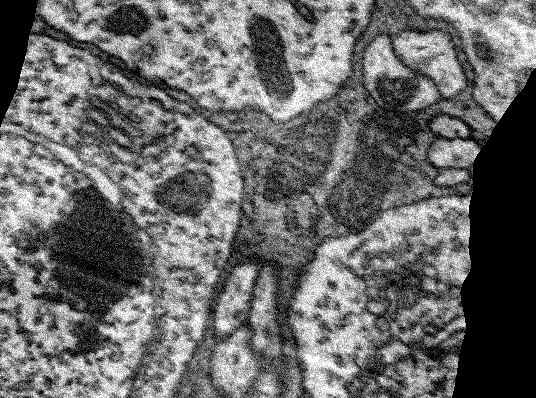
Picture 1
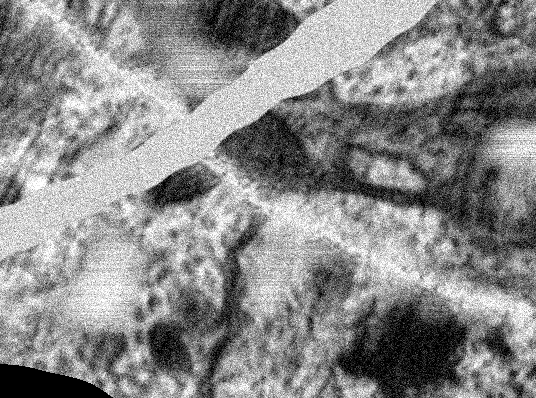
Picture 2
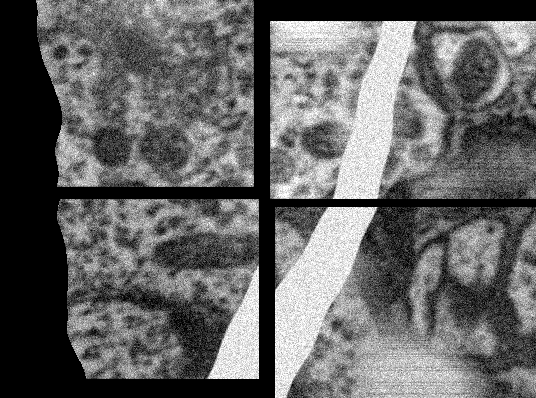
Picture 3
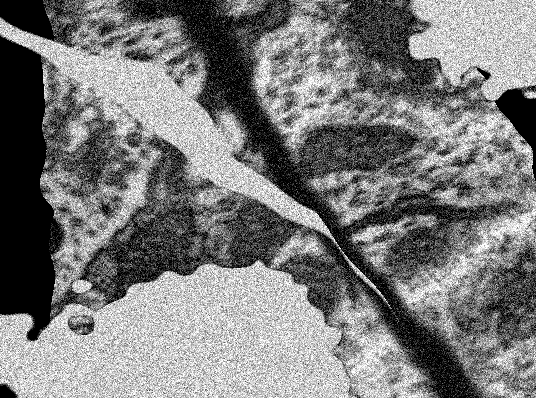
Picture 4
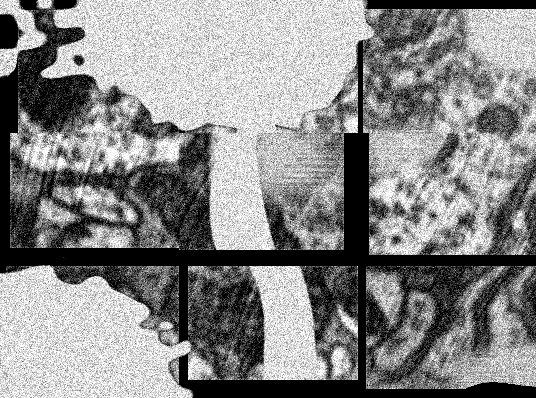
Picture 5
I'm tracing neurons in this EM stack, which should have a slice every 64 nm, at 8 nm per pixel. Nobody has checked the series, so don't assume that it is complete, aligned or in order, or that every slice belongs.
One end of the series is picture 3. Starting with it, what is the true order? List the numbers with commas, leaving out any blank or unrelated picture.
3, 4, 5, 2, 1

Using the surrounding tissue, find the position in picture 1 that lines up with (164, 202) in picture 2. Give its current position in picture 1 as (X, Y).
(256, 40)

